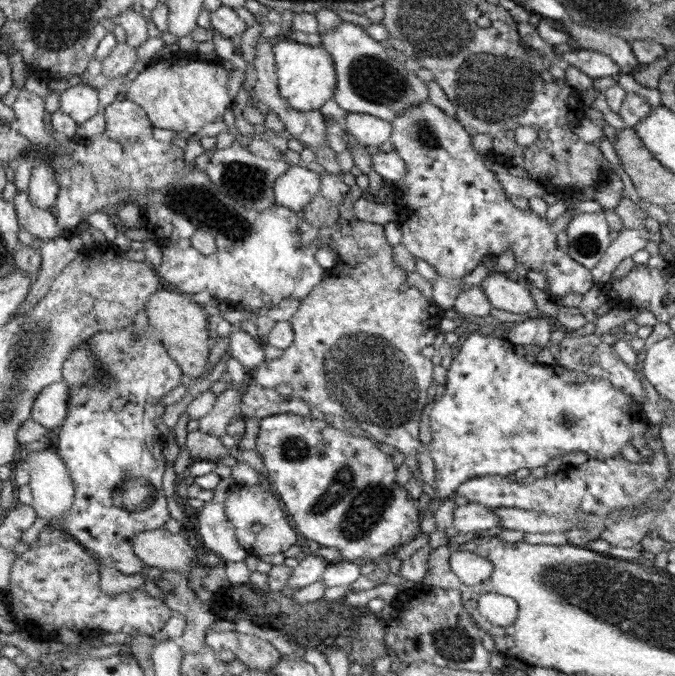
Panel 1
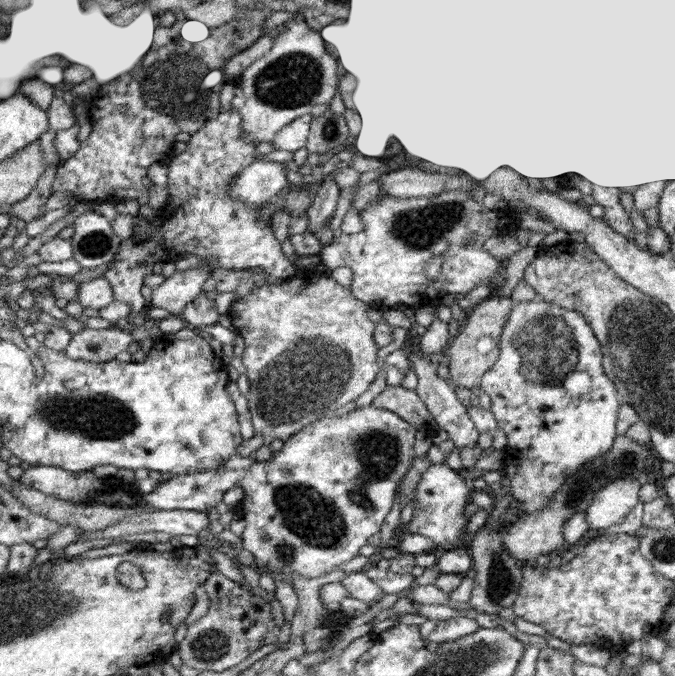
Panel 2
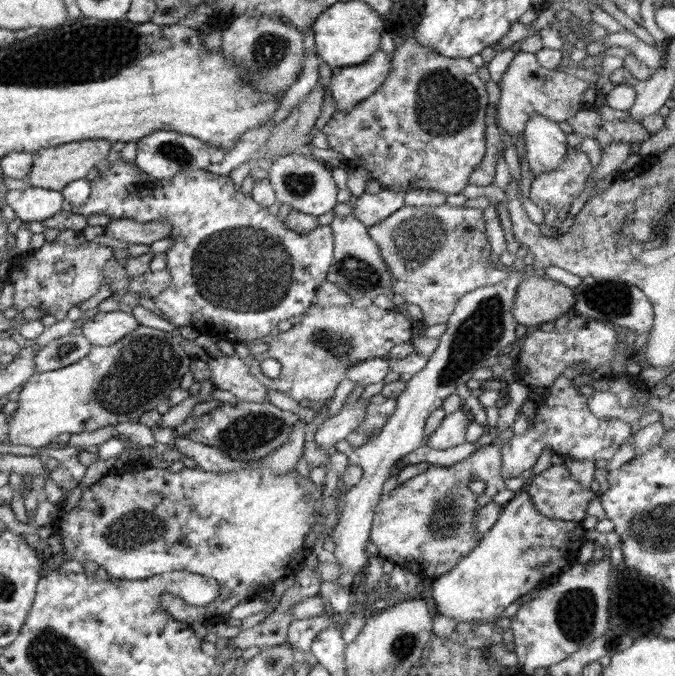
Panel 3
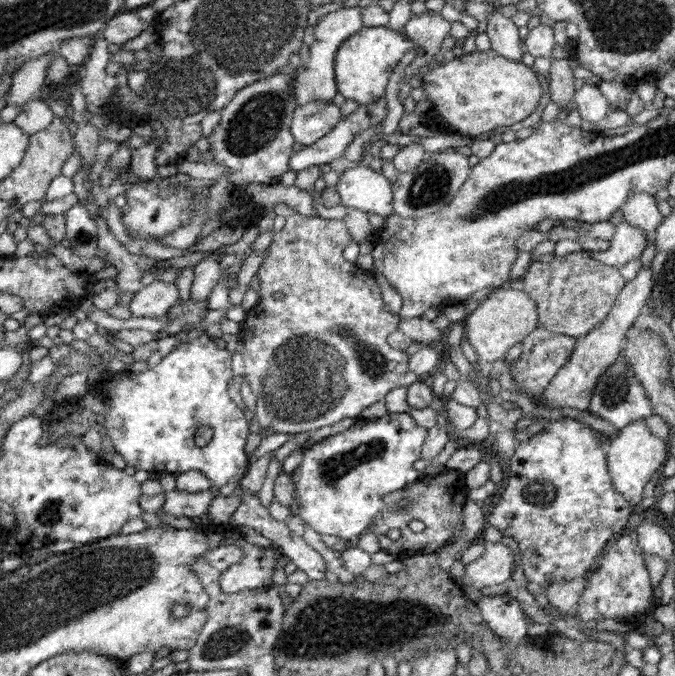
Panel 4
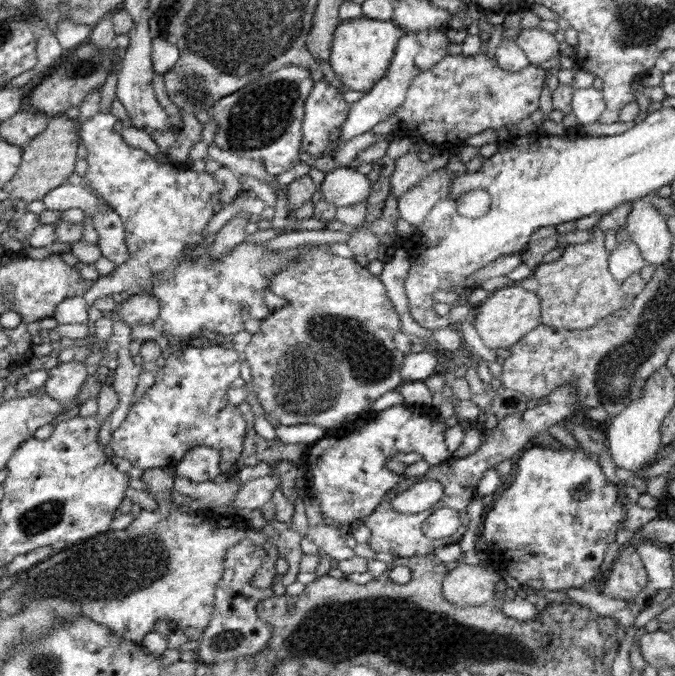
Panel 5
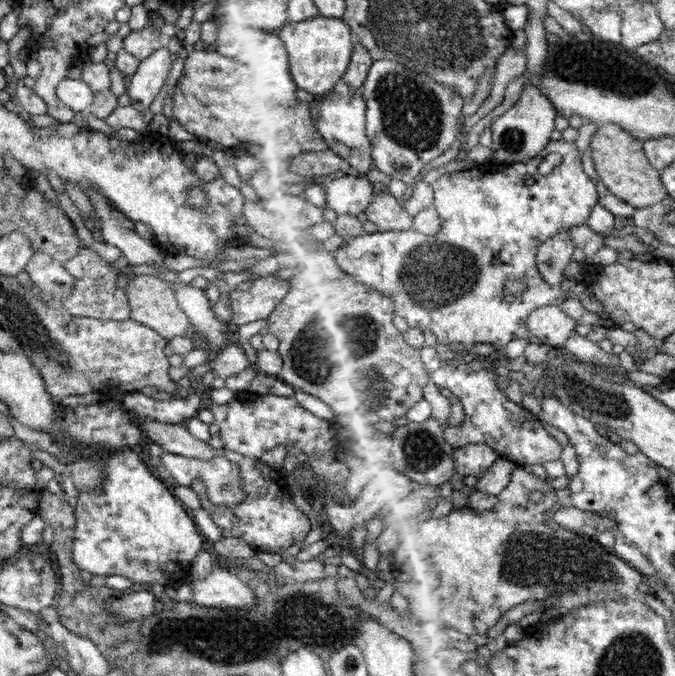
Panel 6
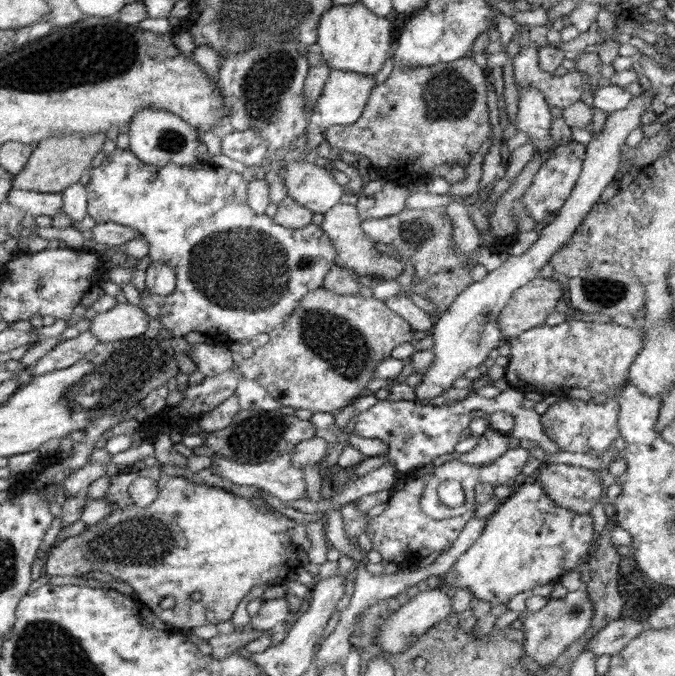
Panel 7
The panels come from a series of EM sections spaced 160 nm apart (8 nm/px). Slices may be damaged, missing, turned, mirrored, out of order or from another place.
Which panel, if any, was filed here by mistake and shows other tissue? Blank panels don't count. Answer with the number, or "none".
none

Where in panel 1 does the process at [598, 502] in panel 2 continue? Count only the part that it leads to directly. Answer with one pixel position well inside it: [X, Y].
[52, 491]

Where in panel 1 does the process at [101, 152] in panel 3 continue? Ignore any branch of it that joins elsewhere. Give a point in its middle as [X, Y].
[658, 187]

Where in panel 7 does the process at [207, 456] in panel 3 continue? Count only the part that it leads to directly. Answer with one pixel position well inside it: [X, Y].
[279, 478]

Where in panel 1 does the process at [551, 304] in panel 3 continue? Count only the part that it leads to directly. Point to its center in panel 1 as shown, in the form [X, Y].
[182, 327]

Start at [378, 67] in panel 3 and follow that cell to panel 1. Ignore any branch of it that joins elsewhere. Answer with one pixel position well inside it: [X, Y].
[368, 131]

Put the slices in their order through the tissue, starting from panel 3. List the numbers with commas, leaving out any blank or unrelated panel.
3, 7, 6, 5, 4, 1, 2

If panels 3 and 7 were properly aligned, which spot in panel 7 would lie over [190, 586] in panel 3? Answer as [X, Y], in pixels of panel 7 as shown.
[190, 586]

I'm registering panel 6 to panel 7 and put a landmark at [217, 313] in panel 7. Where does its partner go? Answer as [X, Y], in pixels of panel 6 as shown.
[459, 319]

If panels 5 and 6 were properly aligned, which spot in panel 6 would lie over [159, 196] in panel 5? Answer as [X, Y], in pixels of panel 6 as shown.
[517, 202]

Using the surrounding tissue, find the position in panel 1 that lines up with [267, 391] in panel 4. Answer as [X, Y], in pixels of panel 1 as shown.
[407, 391]

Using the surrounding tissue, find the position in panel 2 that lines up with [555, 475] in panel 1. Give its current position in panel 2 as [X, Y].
[119, 475]

